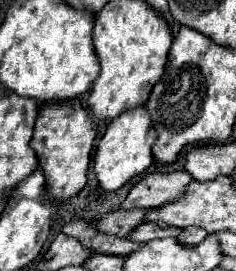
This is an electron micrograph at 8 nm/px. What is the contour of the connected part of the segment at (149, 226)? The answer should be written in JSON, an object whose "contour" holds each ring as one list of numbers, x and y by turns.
{"contour":[[140,223,138,227,134,227,130,231,130,235,126,235,130,241,136,241,136,243,146,243,150,239,156,239,156,237,176,237,180,233,180,229,176,227,168,227,168,229,162,229,154,223]]}

